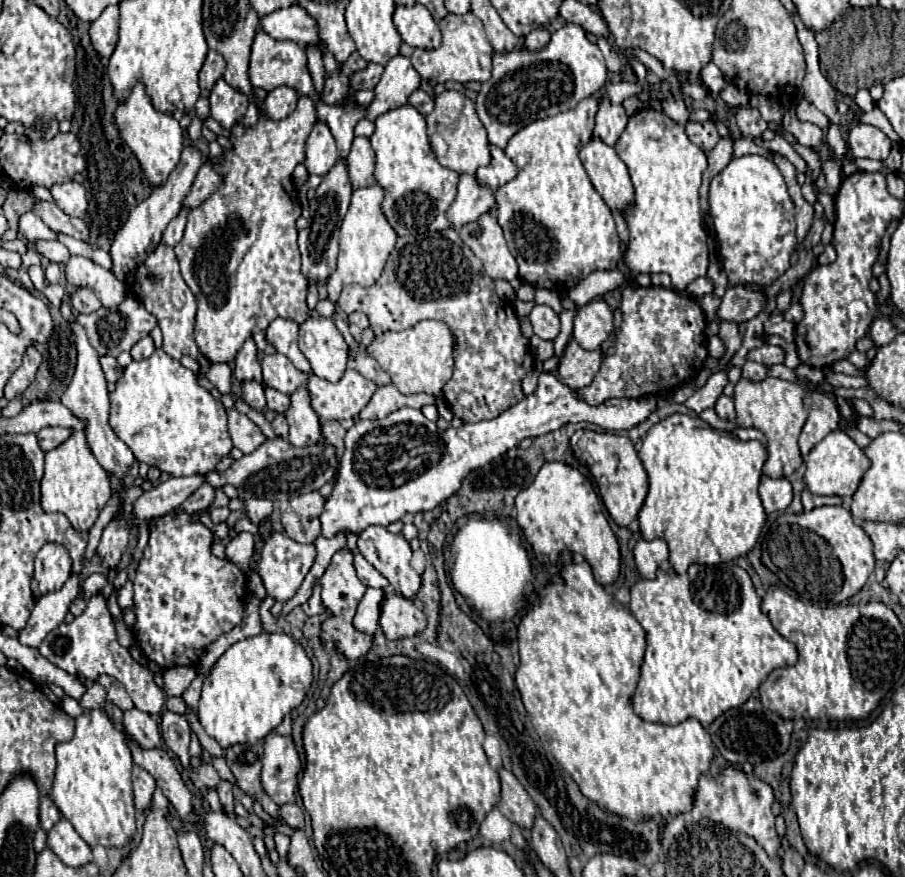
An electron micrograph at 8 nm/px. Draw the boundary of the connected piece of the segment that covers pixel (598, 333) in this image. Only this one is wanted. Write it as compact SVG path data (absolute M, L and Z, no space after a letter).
M593 299L579 307L573 337L583 349L597 349L613 331L613 311L603 299Z

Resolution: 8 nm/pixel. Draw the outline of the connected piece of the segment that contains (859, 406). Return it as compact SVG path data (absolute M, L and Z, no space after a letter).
M853 397L853 399L851 399L851 405L853 405L853 411L855 411L855 415L873 417L873 409L869 407L869 403L867 403L865 399L857 399L857 397Z

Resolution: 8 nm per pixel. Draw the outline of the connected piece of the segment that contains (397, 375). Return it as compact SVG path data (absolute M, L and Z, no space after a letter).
M421 321L405 331L387 331L383 335L377 335L367 349L379 361L381 369L389 373L391 383L403 395L427 393L437 397L453 375L455 335L443 321Z

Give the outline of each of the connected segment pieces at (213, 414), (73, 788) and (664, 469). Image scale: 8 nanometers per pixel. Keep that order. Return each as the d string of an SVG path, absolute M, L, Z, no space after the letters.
M163 349L149 359L125 367L117 389L111 393L109 425L131 447L137 461L157 467L171 477L187 477L215 471L217 463L231 453L233 441L227 431L227 411L207 389Z
M105 709L85 711L75 719L75 735L67 743L59 743L57 751L57 769L51 787L51 799L61 811L61 815L75 827L75 831L85 839L89 847L123 847L135 835L135 807L133 807L133 789L131 789L131 749L127 747L125 733L111 723L111 717Z
M675 413L663 421L659 421L657 425L653 425L649 431L647 431L647 437L643 439L643 445L641 445L641 451L639 451L639 457L643 461L643 467L647 471L648 475L648 493L645 497L645 503L639 511L639 525L641 525L641 535L643 539L655 539L655 537L661 537L667 541L669 545L669 561L673 565L673 569L677 573L687 573L687 567L693 565L693 563L701 563L701 565L715 565L715 563L725 563L725 561L733 561L737 557L745 557L757 543L757 537L761 535L761 529L767 521L767 513L763 509L763 503L759 499L759 479L761 479L761 469L763 469L763 463L767 459L767 451L765 447L759 443L759 441L743 441L739 439L735 433L727 433L727 431L717 431L713 427L709 427L703 419L699 417L691 417L691 415L681 415L681 413Z

